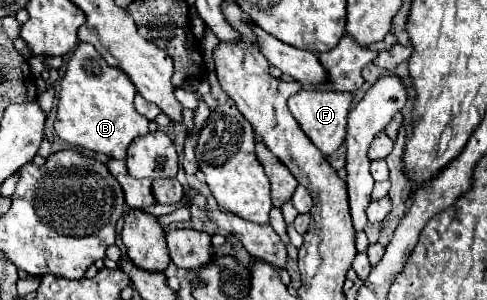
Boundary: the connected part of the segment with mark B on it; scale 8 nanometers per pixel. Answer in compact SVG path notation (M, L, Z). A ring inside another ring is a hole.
M79 42L73 50L71 60L67 62L65 76L61 78L59 106L55 132L61 140L89 148L93 152L103 152L109 158L125 160L129 144L149 132L149 122L145 116L135 112L133 98L137 90L127 78L127 74L119 68L111 68L95 46L87 42Z

